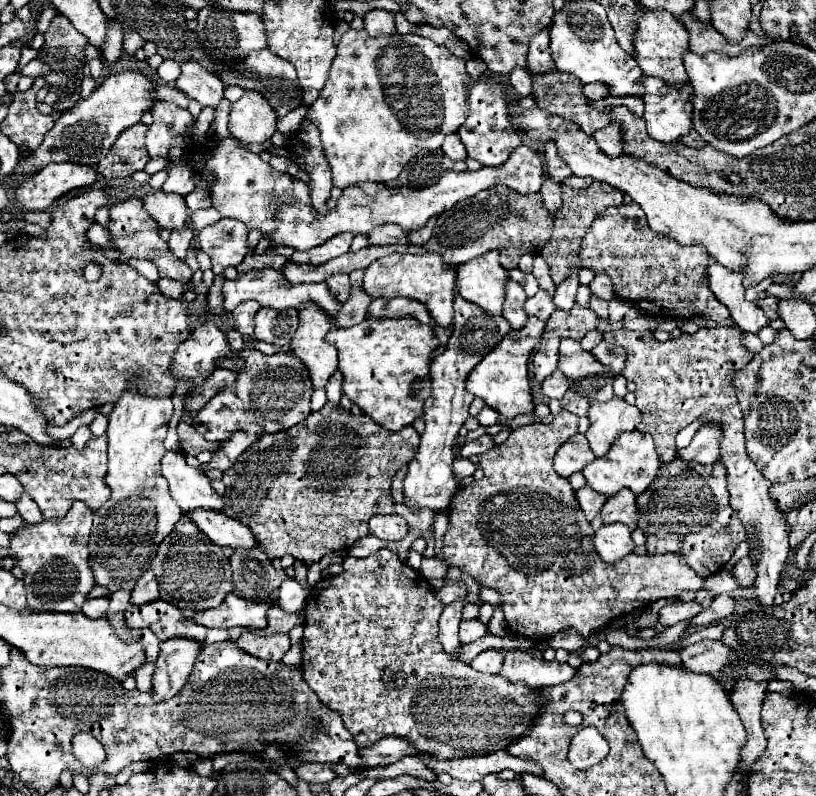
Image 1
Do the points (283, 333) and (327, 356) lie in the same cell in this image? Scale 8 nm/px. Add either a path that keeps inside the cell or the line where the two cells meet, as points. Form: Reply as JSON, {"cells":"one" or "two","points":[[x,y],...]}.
{"cells":"two","points":[[253,338],[275,346],[289,345],[293,341],[297,328],[299,327],[298,309]]}

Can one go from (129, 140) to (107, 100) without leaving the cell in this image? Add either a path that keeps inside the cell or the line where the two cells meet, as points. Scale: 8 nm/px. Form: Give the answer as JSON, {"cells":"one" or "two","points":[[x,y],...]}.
{"cells":"two","points":[[95,168],[109,153],[111,146],[117,141],[119,134],[122,134],[123,130],[142,122]]}

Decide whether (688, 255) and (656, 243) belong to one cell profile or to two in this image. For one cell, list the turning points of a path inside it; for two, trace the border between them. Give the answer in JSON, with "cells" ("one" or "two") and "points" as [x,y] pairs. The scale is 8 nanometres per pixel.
{"cells":"one","points":[[672,248]]}

